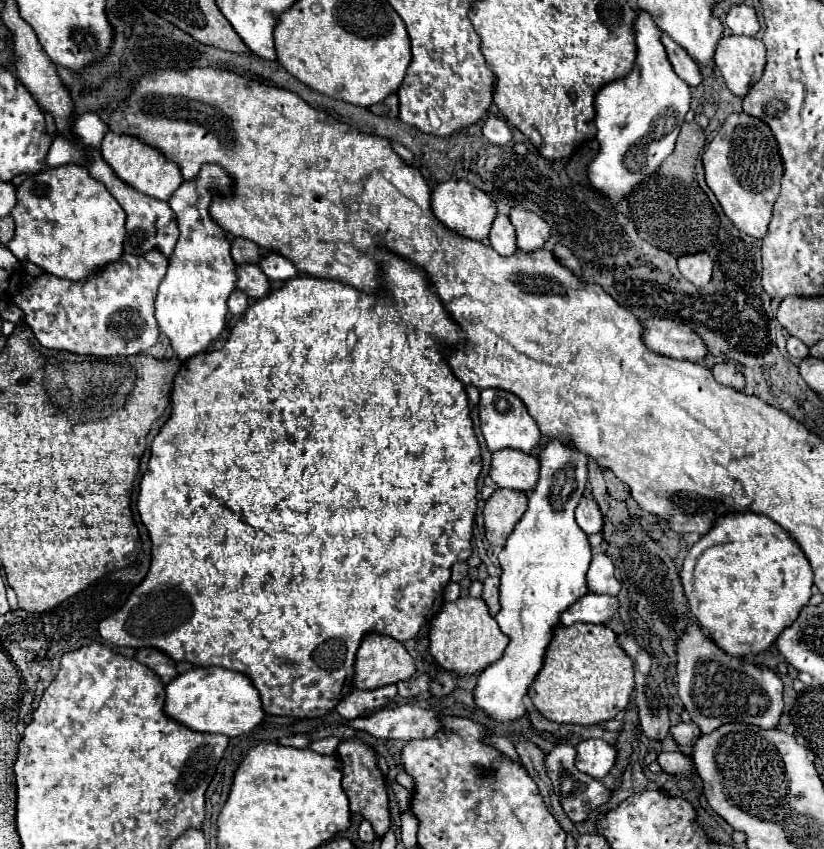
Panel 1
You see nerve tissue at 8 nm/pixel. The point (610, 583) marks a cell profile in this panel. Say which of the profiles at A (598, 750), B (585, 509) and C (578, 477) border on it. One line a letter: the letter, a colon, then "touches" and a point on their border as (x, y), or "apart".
A: apart
B: apart
C: touches (587, 572)

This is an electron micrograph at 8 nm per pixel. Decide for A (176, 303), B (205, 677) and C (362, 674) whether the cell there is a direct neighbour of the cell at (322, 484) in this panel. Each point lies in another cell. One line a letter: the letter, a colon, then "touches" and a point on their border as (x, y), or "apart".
A: touches (195, 355)
B: touches (244, 675)
C: touches (360, 644)

